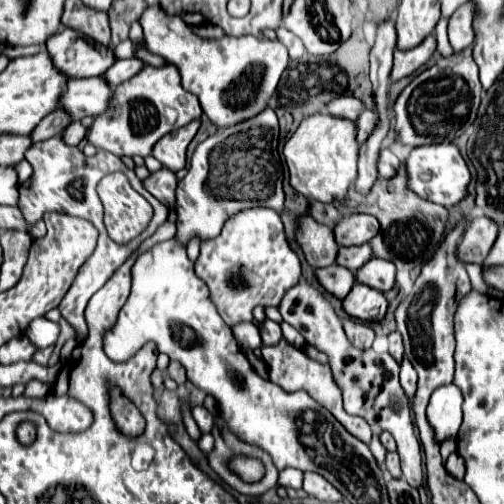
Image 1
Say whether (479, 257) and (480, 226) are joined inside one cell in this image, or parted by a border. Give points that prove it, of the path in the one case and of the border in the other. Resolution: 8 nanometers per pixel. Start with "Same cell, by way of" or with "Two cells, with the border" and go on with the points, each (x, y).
Same cell, by way of (473, 240)

